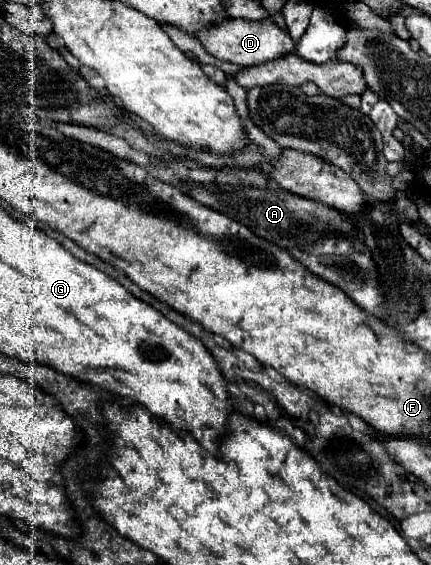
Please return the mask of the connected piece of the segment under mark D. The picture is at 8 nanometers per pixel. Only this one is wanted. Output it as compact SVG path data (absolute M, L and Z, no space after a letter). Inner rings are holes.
M228 18L228 20L224 20L212 28L202 28L198 40L216 58L234 62L234 64L244 66L244 68L284 58L284 56L292 54L296 48L296 42L288 36L288 32L278 28L272 20L250 22L250 20L242 20L242 18Z

